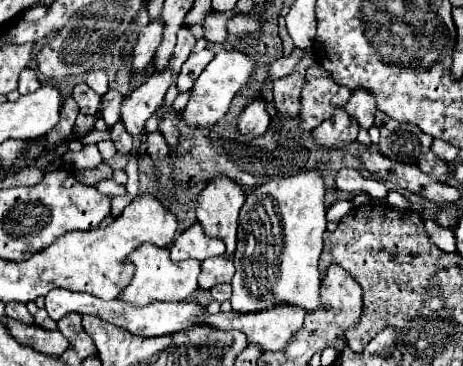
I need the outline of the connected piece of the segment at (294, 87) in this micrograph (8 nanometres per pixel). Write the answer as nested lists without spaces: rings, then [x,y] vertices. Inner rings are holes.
[[[306,50],[306,56],[298,62],[292,74],[286,78],[274,80],[274,102],[280,114],[284,116],[298,116],[300,114],[300,90],[304,86],[304,72],[314,62],[314,56],[310,50]]]

